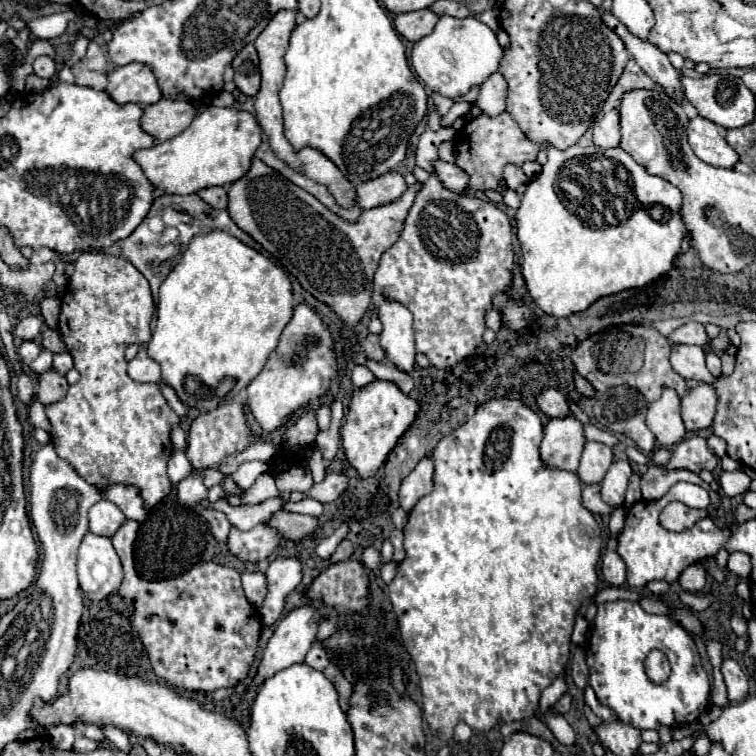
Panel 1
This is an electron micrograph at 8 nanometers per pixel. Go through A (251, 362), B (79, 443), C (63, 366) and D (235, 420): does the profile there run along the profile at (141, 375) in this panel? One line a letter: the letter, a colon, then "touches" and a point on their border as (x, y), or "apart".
A: touches (155, 361)
B: touches (136, 380)
C: apart
D: apart

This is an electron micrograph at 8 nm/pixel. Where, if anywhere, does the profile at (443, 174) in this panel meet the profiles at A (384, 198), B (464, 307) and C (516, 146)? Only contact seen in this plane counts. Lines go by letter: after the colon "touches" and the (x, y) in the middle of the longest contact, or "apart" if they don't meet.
A: apart
B: touches (439, 180)
C: touches (464, 172)

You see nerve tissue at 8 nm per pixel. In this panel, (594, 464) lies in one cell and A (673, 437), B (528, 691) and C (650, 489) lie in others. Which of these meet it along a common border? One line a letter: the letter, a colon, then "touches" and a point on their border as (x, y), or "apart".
A: apart
B: touches (579, 478)
C: apart

